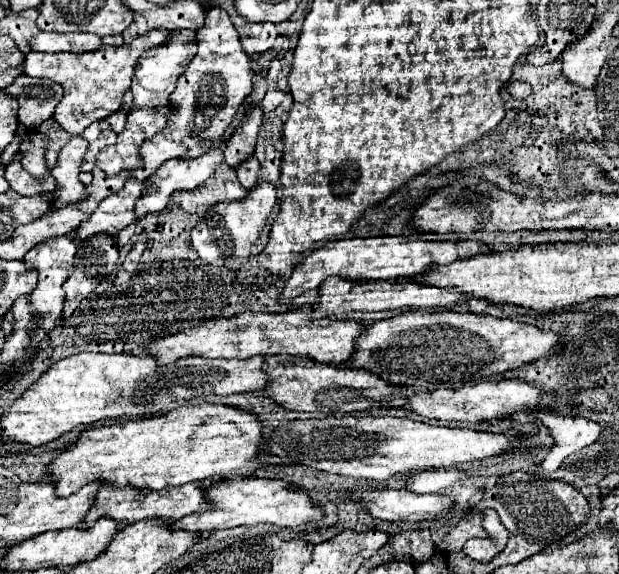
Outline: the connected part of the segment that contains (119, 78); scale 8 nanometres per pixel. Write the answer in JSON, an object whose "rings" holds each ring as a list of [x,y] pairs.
{"rings":[[[153,29],[131,43],[123,44],[122,47],[104,45],[96,51],[84,51],[84,53],[28,53],[24,71],[26,75],[46,77],[64,87],[64,97],[56,105],[54,119],[68,133],[80,135],[94,121],[100,121],[120,109],[122,97],[130,89],[130,79],[134,79],[134,67],[138,59],[144,57],[142,53],[148,49],[144,47],[145,44],[154,44],[154,47],[157,47],[168,41],[170,33],[174,32]]]}

